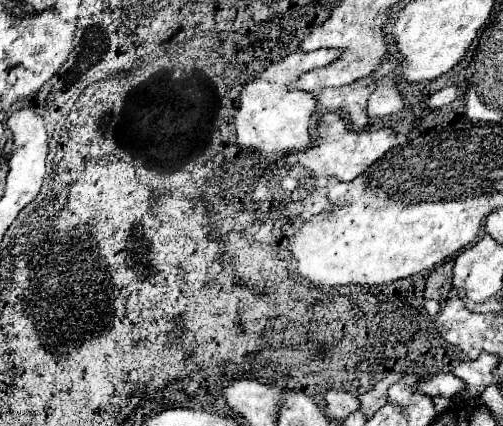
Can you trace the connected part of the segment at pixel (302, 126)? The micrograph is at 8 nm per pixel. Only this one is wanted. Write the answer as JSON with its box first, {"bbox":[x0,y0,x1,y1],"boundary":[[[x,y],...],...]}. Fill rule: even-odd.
{"bbox":[235,50,341,152],"boundary":[[[315,50],[315,52],[295,52],[295,54],[289,54],[287,58],[283,58],[281,62],[277,62],[277,64],[271,64],[265,72],[261,72],[261,76],[255,80],[255,82],[251,82],[251,84],[247,84],[245,88],[243,88],[243,92],[241,92],[241,98],[239,98],[239,106],[237,106],[237,116],[235,116],[235,126],[237,126],[237,144],[247,144],[247,146],[257,146],[257,144],[267,144],[269,146],[269,138],[273,136],[273,126],[275,124],[279,124],[279,128],[277,128],[277,140],[273,142],[273,150],[271,152],[303,152],[303,150],[307,150],[309,146],[311,146],[311,132],[309,132],[309,128],[311,128],[311,118],[313,118],[313,112],[315,112],[315,108],[317,108],[317,100],[315,100],[315,94],[311,94],[311,92],[303,92],[303,90],[289,90],[287,86],[291,84],[291,82],[295,82],[301,74],[305,74],[305,72],[311,72],[311,70],[315,70],[315,68],[323,68],[325,64],[331,64],[331,62],[335,62],[337,58],[341,56],[341,52],[339,50]],[[285,122],[289,122],[287,126],[291,128],[291,130],[287,130],[287,140],[285,140],[285,132],[281,132],[281,128],[285,126]]]}

